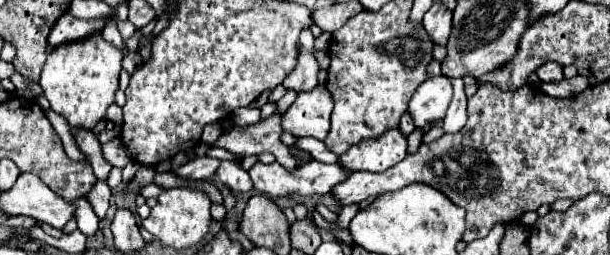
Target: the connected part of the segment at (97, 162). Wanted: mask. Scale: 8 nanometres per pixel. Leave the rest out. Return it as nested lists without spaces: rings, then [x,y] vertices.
[[[75,129],[73,137],[75,137],[75,141],[77,141],[77,147],[79,147],[81,153],[85,155],[85,159],[91,163],[95,175],[97,175],[99,179],[107,179],[107,175],[109,175],[109,171],[111,171],[111,165],[105,161],[103,151],[101,151],[101,143],[99,143],[99,139],[95,137],[95,133],[89,131],[89,129]]]

